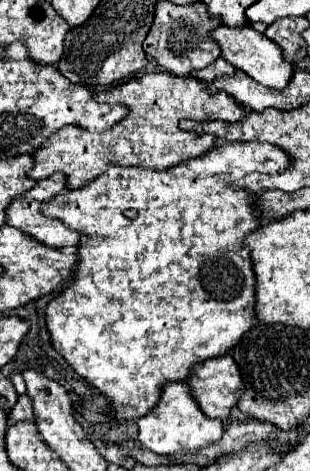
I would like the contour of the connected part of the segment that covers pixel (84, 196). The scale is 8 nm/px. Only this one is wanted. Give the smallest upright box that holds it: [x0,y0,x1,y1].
[41,142,289,420]

